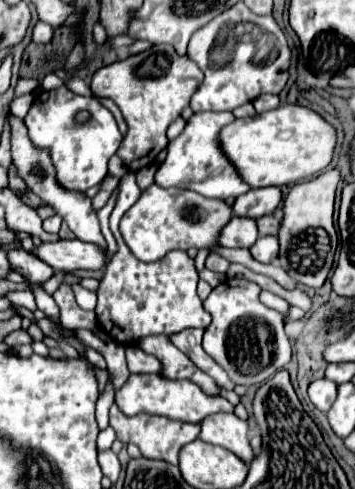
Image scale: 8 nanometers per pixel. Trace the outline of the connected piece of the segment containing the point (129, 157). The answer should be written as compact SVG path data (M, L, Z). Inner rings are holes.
M154 46L142 54L104 66L94 74L90 84L92 94L96 98L110 98L120 108L128 124L128 132L116 152L128 170L136 172L152 164L142 160L154 160L154 156L168 146L166 128L190 104L190 98L202 80L202 70L188 56L178 56L170 46ZM166 48L168 54L164 52Z

